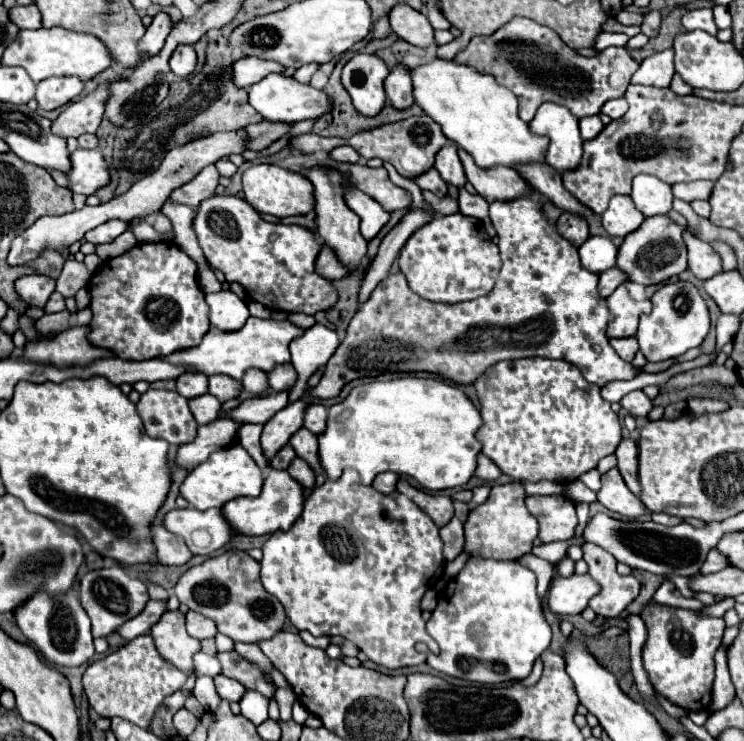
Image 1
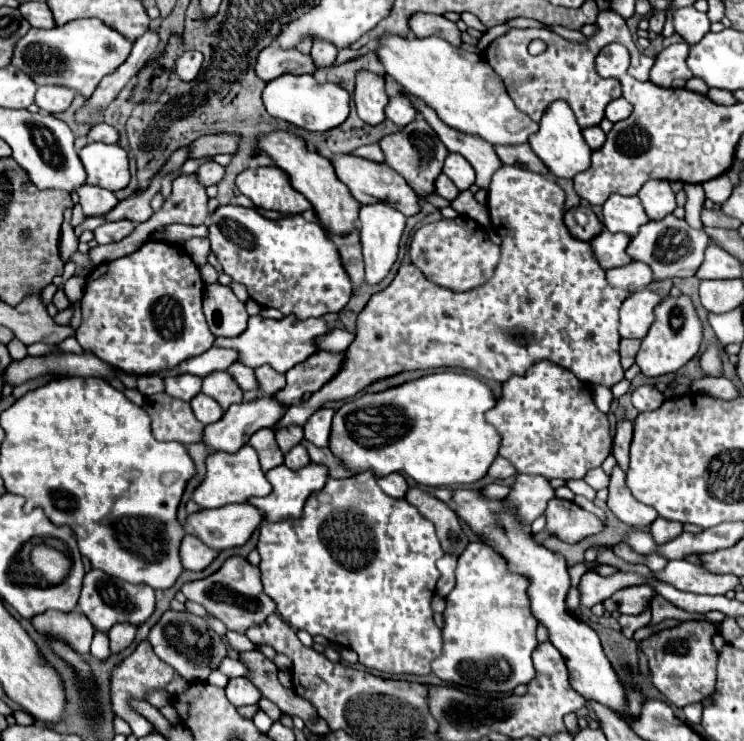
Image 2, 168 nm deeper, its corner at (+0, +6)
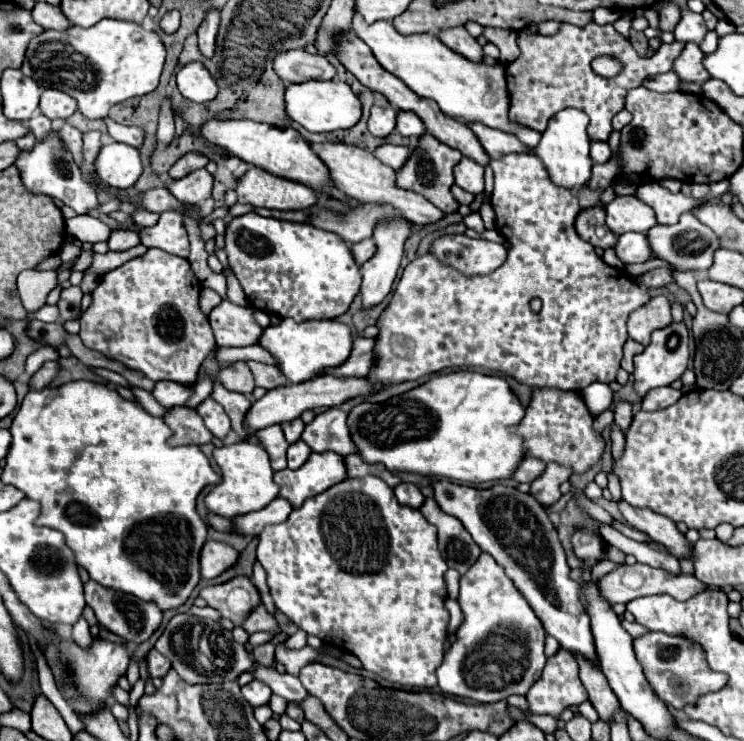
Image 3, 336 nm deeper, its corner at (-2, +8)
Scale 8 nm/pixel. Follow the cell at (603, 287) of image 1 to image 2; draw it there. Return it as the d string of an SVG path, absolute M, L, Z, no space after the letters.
M630 262L628 266L612 268L606 272L606 278L612 286L624 288L628 292L644 290L650 282L654 282L652 270L644 262Z

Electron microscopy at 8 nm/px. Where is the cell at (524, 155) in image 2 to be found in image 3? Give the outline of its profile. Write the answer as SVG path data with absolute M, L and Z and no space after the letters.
M468 124L474 134L478 136L480 144L484 146L484 150L490 154L490 158L502 158L510 152L530 152L530 148L526 148L514 134L506 134L502 130L496 128L488 128L484 124Z

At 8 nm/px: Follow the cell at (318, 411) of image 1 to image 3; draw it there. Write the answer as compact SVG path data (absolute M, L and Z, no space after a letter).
M328 408L320 412L310 424L306 424L302 440L314 452L336 452L340 456L356 452L346 426L346 412L340 408Z

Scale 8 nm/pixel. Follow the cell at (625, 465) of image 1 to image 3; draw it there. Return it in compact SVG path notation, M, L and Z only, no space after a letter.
M618 402L614 408L614 424L622 430L622 434L626 434L630 422L632 422L632 406L628 402Z

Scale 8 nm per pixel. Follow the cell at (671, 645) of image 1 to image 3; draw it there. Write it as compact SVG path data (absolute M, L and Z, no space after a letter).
M648 632L634 640L634 652L644 668L644 676L660 696L662 702L674 708L684 708L686 704L694 704L702 694L720 690L728 676L714 672L706 664L706 654L700 644L686 640L684 636L668 636L664 632Z

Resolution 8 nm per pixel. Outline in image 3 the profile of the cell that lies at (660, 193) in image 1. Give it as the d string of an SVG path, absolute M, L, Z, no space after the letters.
M658 182L640 184L636 190L636 198L640 198L644 204L648 204L656 212L658 224L676 224L680 214L692 210L698 202L684 194L672 194Z

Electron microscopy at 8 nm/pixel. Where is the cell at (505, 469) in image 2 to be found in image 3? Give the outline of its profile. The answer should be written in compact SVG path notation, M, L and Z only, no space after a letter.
M526 456L526 460L522 460L522 464L518 464L518 468L514 470L514 480L516 482L532 482L536 476L540 476L544 472L544 462L538 458L530 458Z

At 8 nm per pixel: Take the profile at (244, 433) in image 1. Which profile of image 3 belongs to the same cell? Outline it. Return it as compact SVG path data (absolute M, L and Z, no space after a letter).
M278 424L262 428L262 430L256 432L256 438L264 446L264 450L268 452L272 470L274 472L276 470L284 470L286 468L286 448L288 448L288 442L286 442L286 438L282 434L282 428Z

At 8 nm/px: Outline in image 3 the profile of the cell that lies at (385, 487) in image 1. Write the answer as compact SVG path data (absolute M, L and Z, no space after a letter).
M402 482L394 488L394 494L398 498L400 504L406 504L406 506L412 506L412 508L420 508L422 502L424 502L424 496L422 492L418 490L416 484L410 484L410 482Z

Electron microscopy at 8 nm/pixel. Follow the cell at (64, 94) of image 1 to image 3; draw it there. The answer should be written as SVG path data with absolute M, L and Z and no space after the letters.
M46 88L42 92L42 98L40 98L40 112L44 116L48 116L50 120L68 118L76 112L76 100L72 96L68 96L66 92L62 92L62 90Z

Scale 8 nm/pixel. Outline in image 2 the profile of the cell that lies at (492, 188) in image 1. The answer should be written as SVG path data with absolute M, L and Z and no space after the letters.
M408 96L412 104L416 104L418 112L422 114L422 118L434 128L434 132L438 134L438 138L442 140L442 144L450 150L450 152L456 152L460 156L464 156L470 166L474 168L476 172L476 186L478 188L488 188L490 186L490 178L492 174L502 166L500 158L496 156L494 152L494 146L488 144L486 140L482 140L480 136L474 136L474 134L464 134L460 130L454 130L450 126L446 126L438 116L436 112L426 106L422 100L416 100L412 96Z

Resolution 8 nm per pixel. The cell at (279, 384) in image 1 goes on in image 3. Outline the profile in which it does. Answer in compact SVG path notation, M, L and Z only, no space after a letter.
M248 362L248 366L250 366L250 372L254 374L256 386L272 390L272 388L278 388L282 384L288 384L286 376L282 376L282 372L278 370L278 366L260 364L260 362Z

